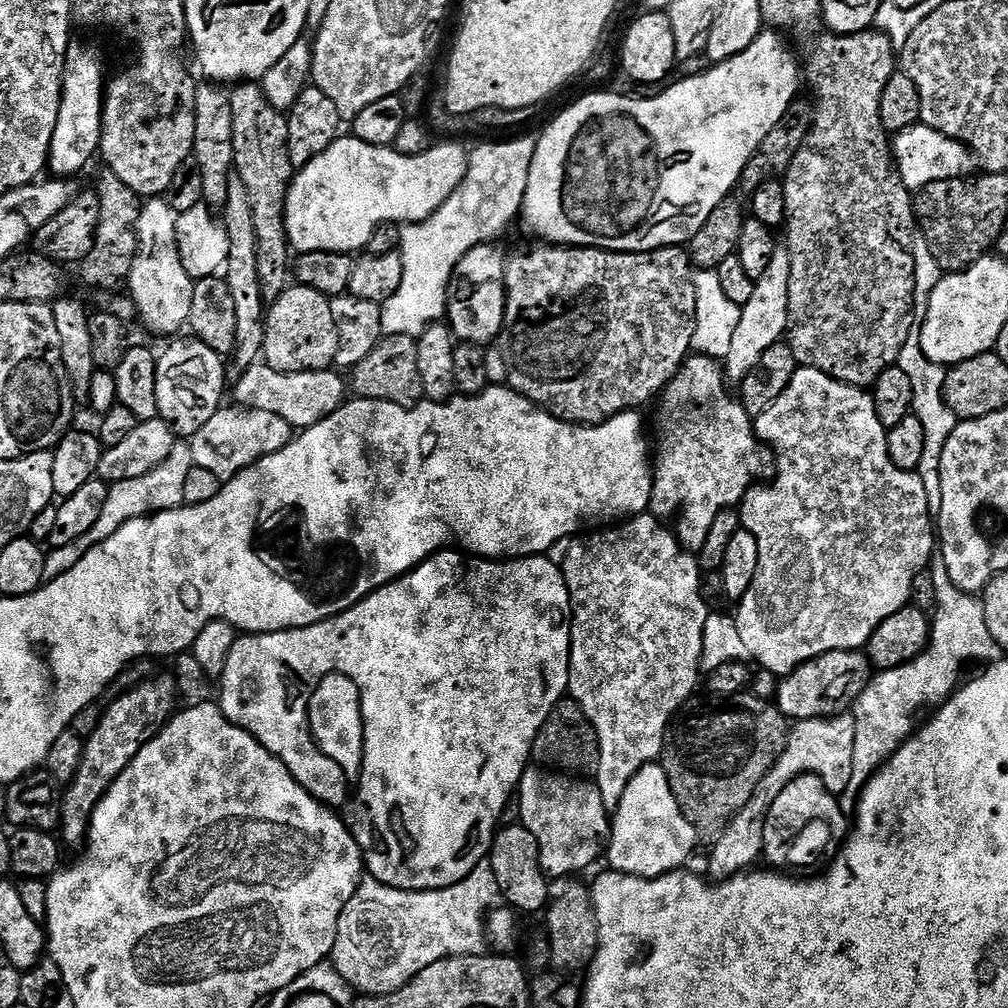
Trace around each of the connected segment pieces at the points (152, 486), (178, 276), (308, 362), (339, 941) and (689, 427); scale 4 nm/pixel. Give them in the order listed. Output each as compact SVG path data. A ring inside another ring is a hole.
M180 442L170 454L170 458L166 458L166 462L162 466L150 470L150 474L142 474L142 478L126 478L126 482L112 484L108 490L106 506L102 506L102 514L98 514L98 522L94 522L94 526L90 526L90 530L86 530L86 534L82 534L82 538L61 548L52 548L45 555L45 581L62 578L62 574L66 574L66 570L74 570L74 566L78 566L78 562L82 562L82 558L86 558L86 554L90 550L94 550L94 546L106 542L106 538L110 538L126 522L181 507L184 504L182 493L184 493L186 478L190 475L193 466L191 447L187 443Z
M164 198L149 199L141 207L136 227L136 257L126 285L136 303L139 323L144 323L150 331L167 338L175 337L179 333L176 331L188 324L190 302L194 298L193 278L186 274L186 266L182 266L182 258L178 254L177 215Z
M296 284L285 288L266 312L263 363L279 372L323 372L336 363L338 330L334 326L332 301L318 290Z
M482 862L462 882L449 888L429 888L427 892L407 892L391 888L365 875L356 887L354 898L346 902L338 922L338 934L330 960L338 975L357 993L385 996L406 986L426 966L448 956L479 956L486 948L486 917L501 899L500 887L494 878L491 863Z
M692 354L658 400L660 409L656 412L652 497L648 507L657 520L668 522L671 521L671 516L677 516L676 524L674 523L676 537L679 538L680 545L693 554L702 550L714 518L735 509L754 482L767 481L774 472L772 449L756 435L753 417L749 416L733 393L732 396L728 393L728 387L730 384L725 369L715 359Z

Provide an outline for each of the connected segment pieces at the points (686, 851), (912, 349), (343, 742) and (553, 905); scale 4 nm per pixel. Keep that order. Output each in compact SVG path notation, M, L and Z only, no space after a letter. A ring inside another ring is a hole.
M648 764L630 780L622 802L614 810L608 847L606 849L607 867L614 872L621 872L627 876L641 876L647 880L655 880L658 876L665 876L667 872L674 872L685 867L684 864L692 856L696 848L698 833L696 827L682 814L673 791L670 790L669 778L663 765Z
M913 330L906 338L904 348L900 352L898 367L906 370L910 377L910 386L914 386L914 402L912 410L922 422L922 430L926 430L926 450L922 450L922 462L918 469L918 475L922 486L926 486L926 498L928 510L938 514L942 510L942 482L940 481L940 467L942 466L942 450L944 444L954 434L957 426L956 416L946 406L944 401L944 377L946 368L943 364L936 364L926 354L920 345L919 331Z
M337 672L326 675L319 679L319 688L311 693L310 711L306 718L306 730L310 734L310 742L314 742L314 750L318 750L319 755L326 757L348 778L360 777L366 758L366 730L359 698L359 690L347 676Z
M560 878L551 885L551 900L546 909L548 916L548 933L546 939L550 946L550 961L553 969L565 974L587 969L596 956L600 944L600 917L592 905L592 893L589 885L580 878Z

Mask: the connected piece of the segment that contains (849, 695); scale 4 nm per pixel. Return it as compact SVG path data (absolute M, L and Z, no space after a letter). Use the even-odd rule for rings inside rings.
M863 651L828 652L798 666L791 674L779 681L775 707L780 709L789 721L823 720L830 716L847 713L855 705L856 699L864 693L874 669L868 663Z

